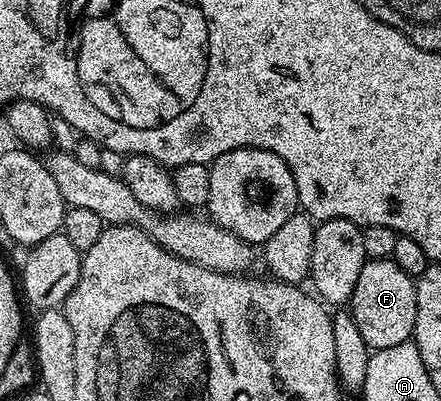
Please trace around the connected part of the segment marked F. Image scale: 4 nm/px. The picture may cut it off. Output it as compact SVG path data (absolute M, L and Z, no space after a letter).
M372 258L361 268L361 276L357 276L357 288L353 288L349 313L353 320L357 320L357 328L373 352L412 341L417 320L415 284L416 279L401 272L399 265L389 258Z

